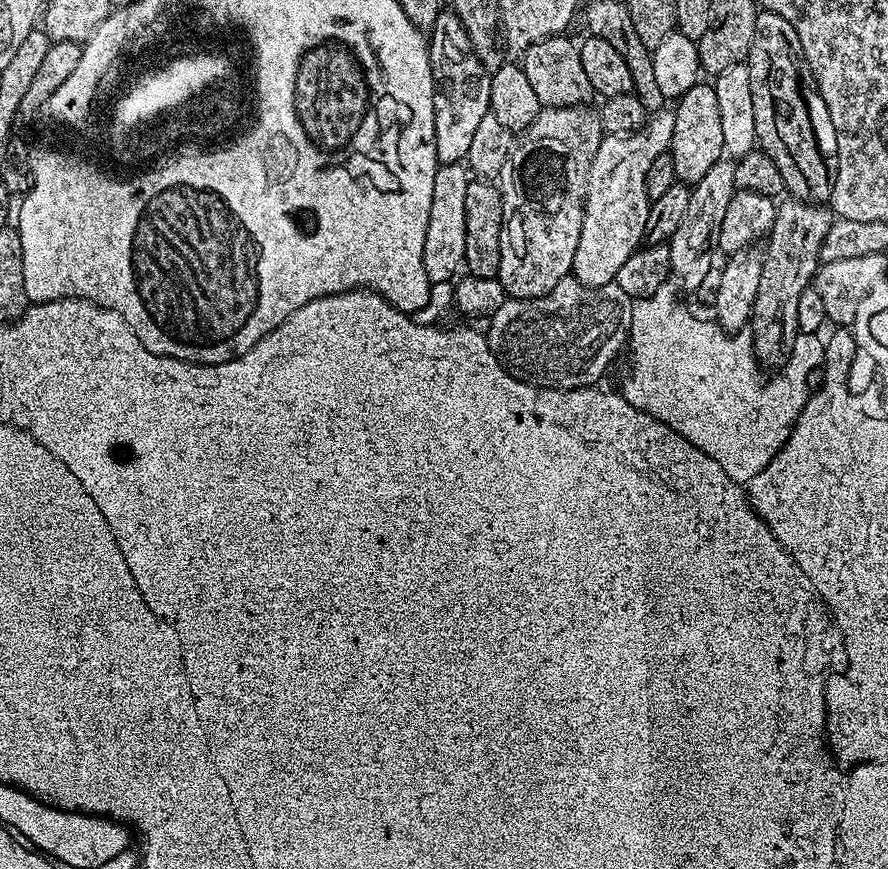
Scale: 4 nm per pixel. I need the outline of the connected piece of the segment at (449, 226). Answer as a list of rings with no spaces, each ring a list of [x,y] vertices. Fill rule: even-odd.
[[[463,163],[440,164],[434,174],[434,198],[430,198],[430,222],[426,226],[426,250],[422,250],[422,266],[426,266],[426,274],[428,275],[428,279],[433,285],[436,286],[446,283],[452,275],[456,276],[457,273],[461,271],[460,267],[457,265],[457,261],[460,260],[462,255],[466,254],[466,186],[468,185],[469,179],[469,169],[465,167]]]

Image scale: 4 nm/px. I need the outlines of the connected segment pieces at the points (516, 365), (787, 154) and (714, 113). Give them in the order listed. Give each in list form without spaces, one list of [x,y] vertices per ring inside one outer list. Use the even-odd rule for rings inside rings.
[[[569,274],[538,298],[505,298],[488,320],[488,345],[516,380],[567,392],[588,390],[599,385],[620,347],[629,343],[633,303],[614,282],[591,288]]]
[[[757,11],[754,22],[754,42],[750,42],[747,66],[750,70],[750,95],[754,97],[754,130],[759,151],[765,152],[774,158],[774,166],[782,174],[785,193],[793,200],[801,200],[807,204],[824,204],[832,194],[832,176],[830,164],[823,153],[820,152],[818,142],[815,141],[814,129],[807,113],[805,89],[800,89],[800,72],[796,69],[798,64],[798,48],[790,41],[798,40],[794,34],[794,26],[782,18],[782,14]]]
[[[701,82],[690,86],[684,96],[679,97],[674,111],[674,134],[670,145],[670,155],[674,162],[677,181],[689,186],[697,184],[725,155],[722,142],[722,122],[718,119],[718,94],[711,83]]]

